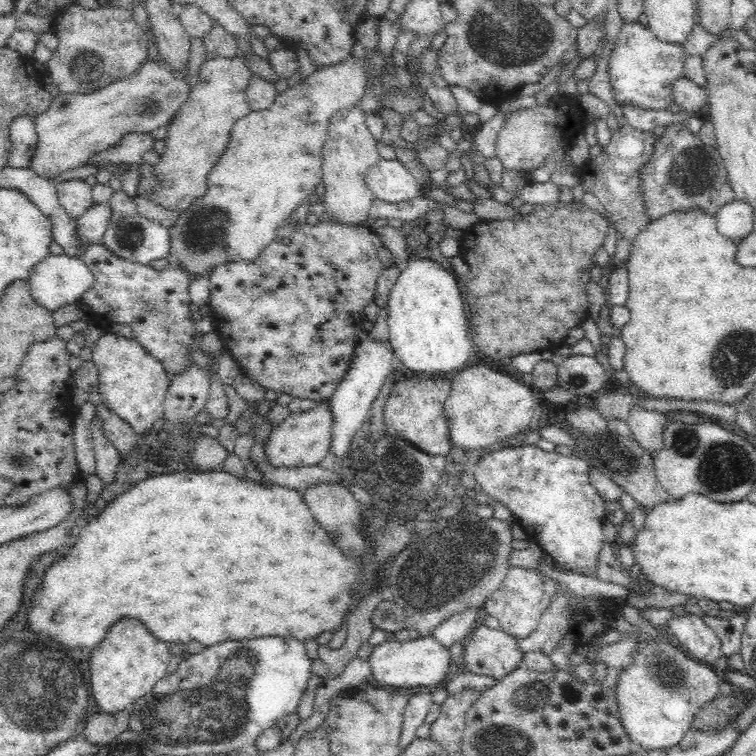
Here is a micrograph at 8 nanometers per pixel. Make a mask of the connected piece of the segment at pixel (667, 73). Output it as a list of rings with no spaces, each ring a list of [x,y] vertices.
[[[638,22],[624,23],[612,44],[608,62],[610,84],[619,104],[632,105],[646,110],[662,110],[673,101],[672,84],[683,76],[686,60],[681,44],[662,42],[647,27]]]

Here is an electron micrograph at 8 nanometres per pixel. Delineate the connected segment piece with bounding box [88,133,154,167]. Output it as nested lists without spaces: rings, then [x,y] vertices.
[[[149,133],[125,134],[114,146],[96,154],[88,165],[102,167],[102,165],[142,164],[143,155],[153,149],[154,138]]]

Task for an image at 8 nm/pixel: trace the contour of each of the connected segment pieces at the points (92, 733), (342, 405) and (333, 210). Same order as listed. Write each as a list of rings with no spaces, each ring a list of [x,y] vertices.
[[[124,709],[115,713],[96,710],[87,717],[84,737],[90,744],[105,745],[112,742],[119,734],[129,730],[130,710]]]
[[[365,330],[359,335],[349,370],[346,372],[344,378],[342,378],[334,395],[328,399],[328,405],[330,405],[330,409],[333,411],[334,418],[332,444],[330,444],[328,452],[332,454],[335,460],[347,457],[352,436],[356,432],[363,430],[371,414],[370,408],[372,402],[376,400],[386,378],[390,374],[395,374],[395,361],[398,361],[398,359],[392,346],[370,338],[369,332]]]
[[[358,103],[347,109],[339,110],[337,113],[334,113],[333,117],[329,120],[327,141],[322,150],[322,183],[325,186],[325,192],[321,197],[321,202],[326,207],[325,210],[328,214],[328,220],[332,220],[332,222],[340,221],[342,223],[348,223],[348,225],[366,226],[365,220],[367,219],[371,202],[375,198],[365,183],[365,176],[368,169],[381,160],[376,148],[376,144],[378,144],[379,141],[380,140],[375,140],[374,137],[372,137],[372,133],[368,131],[366,127],[366,114],[364,114],[362,108],[358,107]]]

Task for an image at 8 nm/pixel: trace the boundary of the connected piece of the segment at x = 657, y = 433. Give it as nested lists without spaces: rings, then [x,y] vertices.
[[[639,405],[630,408],[630,416],[627,420],[632,438],[650,454],[663,447],[662,434],[664,434],[664,426],[667,422],[667,416],[664,414],[646,410]]]

